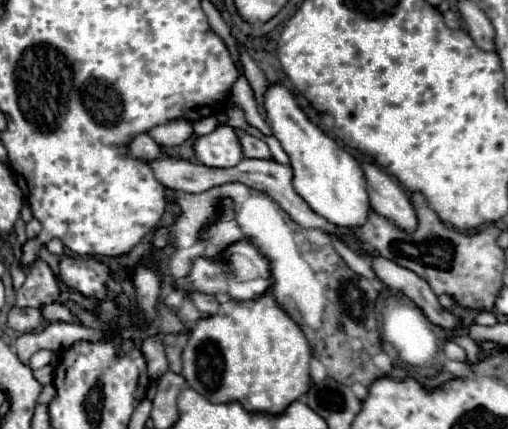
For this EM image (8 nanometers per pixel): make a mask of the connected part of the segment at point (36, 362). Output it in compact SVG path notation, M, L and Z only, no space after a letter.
M39 351L31 357L29 365L31 365L31 369L41 369L41 367L49 365L51 361L53 361L53 351Z

